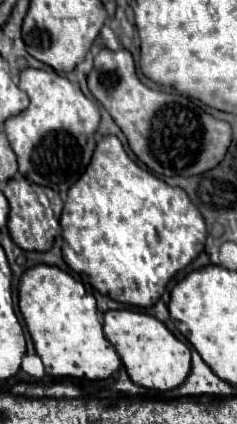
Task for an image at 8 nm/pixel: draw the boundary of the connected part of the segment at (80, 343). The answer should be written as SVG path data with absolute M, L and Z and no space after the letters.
M35 265L21 275L19 283L19 309L25 317L37 355L45 365L45 373L51 377L85 377L85 379L107 379L121 367L121 359L115 347L103 335L103 325L97 315L95 297L85 291L83 283L73 279L69 273L53 265Z

